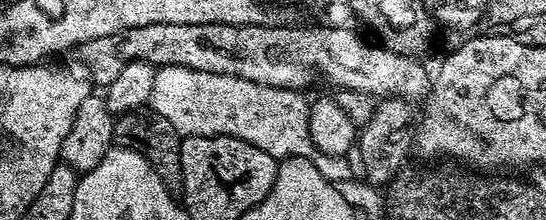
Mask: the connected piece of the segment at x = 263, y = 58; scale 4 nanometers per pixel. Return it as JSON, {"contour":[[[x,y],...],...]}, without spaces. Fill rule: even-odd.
{"contour":[[[144,24],[144,28],[124,28],[124,32],[112,32],[112,36],[100,36],[97,40],[88,40],[82,46],[77,47],[76,55],[82,61],[81,69],[88,75],[91,83],[95,87],[105,88],[112,84],[112,80],[116,80],[116,76],[120,76],[120,72],[124,72],[124,68],[128,68],[128,64],[133,62],[149,62],[155,68],[164,66],[183,66],[184,68],[192,68],[200,72],[216,72],[224,76],[236,76],[244,80],[252,80],[256,84],[264,84],[272,88],[284,88],[285,90],[305,91],[305,86],[313,84],[317,78],[327,78],[338,90],[359,90],[360,92],[368,92],[374,95],[375,99],[384,98],[405,98],[407,100],[415,100],[414,98],[425,99],[432,89],[431,79],[426,78],[426,70],[421,66],[417,57],[408,54],[397,54],[391,50],[387,50],[381,44],[373,44],[369,46],[362,38],[357,38],[350,30],[345,30],[342,26],[320,26],[314,28],[306,26],[304,28],[299,24],[291,24],[289,26],[233,26],[232,24]]]}

